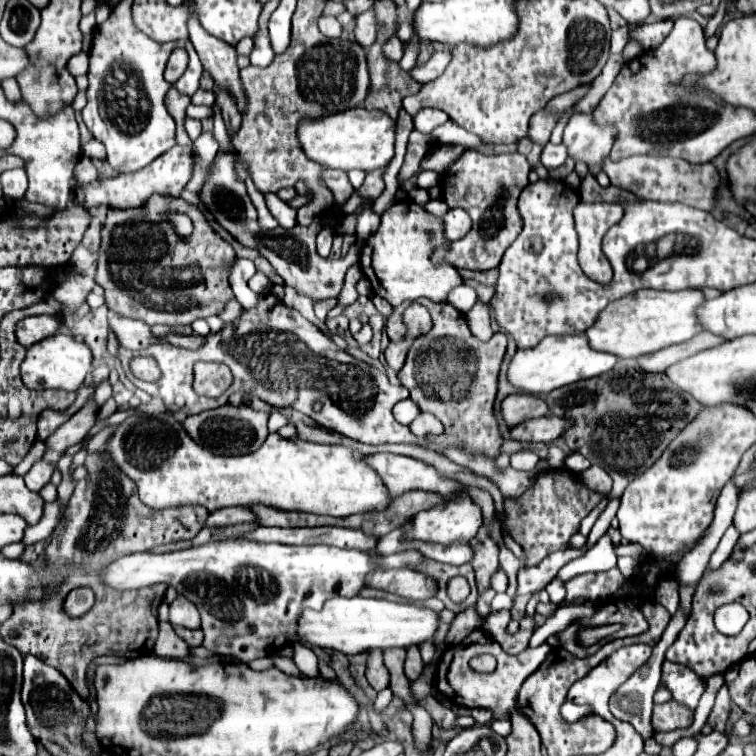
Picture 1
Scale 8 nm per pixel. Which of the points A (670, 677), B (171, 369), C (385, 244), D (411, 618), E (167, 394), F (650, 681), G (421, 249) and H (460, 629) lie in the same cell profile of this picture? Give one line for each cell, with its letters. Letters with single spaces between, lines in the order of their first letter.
A
B E
C G
D
F
H

